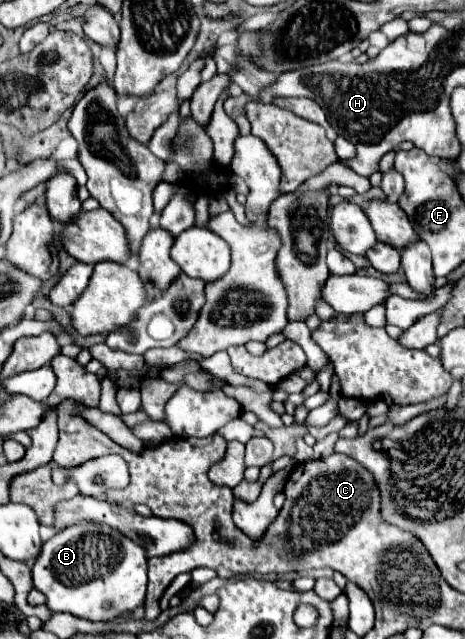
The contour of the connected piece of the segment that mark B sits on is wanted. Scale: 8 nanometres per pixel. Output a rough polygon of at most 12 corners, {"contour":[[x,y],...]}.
{"contour":[[104,523],[42,545],[50,611],[104,621],[144,605],[144,547]]}

